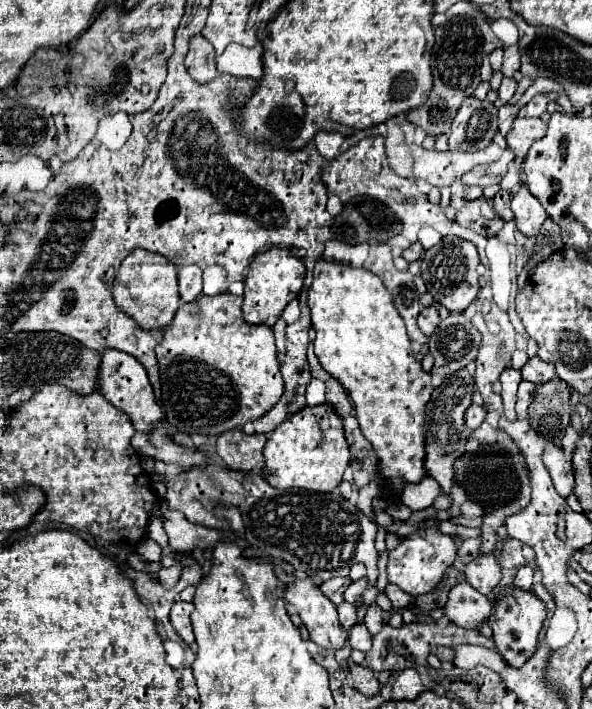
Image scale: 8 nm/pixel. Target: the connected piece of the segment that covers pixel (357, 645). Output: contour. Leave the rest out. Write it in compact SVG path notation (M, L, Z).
M363 623L351 627L349 643L351 643L353 649L359 649L359 651L369 651L369 649L371 649L371 635L369 635L369 631L365 629Z

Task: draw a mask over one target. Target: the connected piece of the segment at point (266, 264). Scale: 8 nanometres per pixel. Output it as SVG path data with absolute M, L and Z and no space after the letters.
M273 247L269 251L257 253L249 265L249 275L245 279L245 301L243 317L247 323L265 323L269 317L279 317L285 305L299 297L305 279L305 265L301 259L291 255L289 249Z

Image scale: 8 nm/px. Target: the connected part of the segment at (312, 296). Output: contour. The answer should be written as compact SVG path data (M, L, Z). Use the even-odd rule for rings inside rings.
M319 259L315 263L315 279L309 289L307 305L311 309L311 321L317 331L313 341L315 355L319 357L323 369L333 375L353 399L357 411L357 421L363 435L371 441L385 475L385 485L389 495L397 495L403 481L419 483L427 471L423 471L425 455L425 427L423 427L423 407L431 397L431 375L421 369L411 351L411 341L405 331L405 323L397 313L391 295L383 281L365 267L353 267L341 261Z

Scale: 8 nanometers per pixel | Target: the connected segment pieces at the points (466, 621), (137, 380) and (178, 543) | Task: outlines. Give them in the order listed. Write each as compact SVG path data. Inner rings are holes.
M459 583L449 591L443 611L455 625L475 629L481 621L489 619L491 607L493 603L485 595L481 595L469 583Z
M103 349L101 365L97 371L97 391L105 399L109 399L117 409L125 411L129 415L129 419L133 421L133 425L137 425L141 431L151 431L151 427L155 427L155 421L159 421L163 417L161 407L155 401L147 371L135 357L123 353L123 351Z
M167 511L163 515L163 523L169 535L169 547L181 553L191 553L197 547L199 549L213 547L221 539L221 533L217 529L187 523L187 519L183 519L177 511Z

